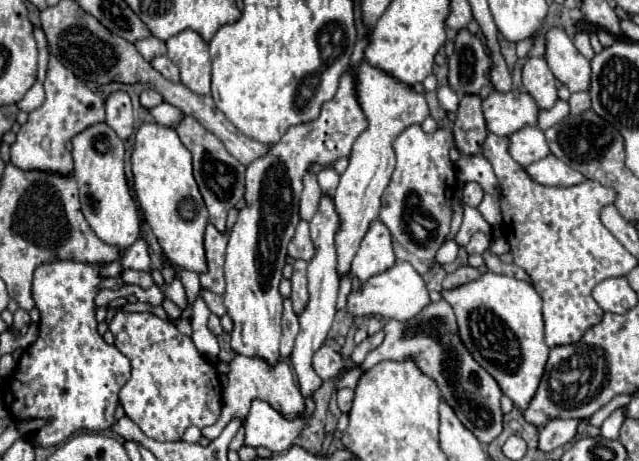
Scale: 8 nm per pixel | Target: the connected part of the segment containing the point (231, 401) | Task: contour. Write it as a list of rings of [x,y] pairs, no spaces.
[[[237,356],[237,358],[233,358],[229,362],[229,374],[227,374],[227,386],[225,386],[225,392],[223,392],[223,410],[221,410],[221,416],[219,416],[219,420],[215,424],[203,428],[203,436],[209,438],[209,440],[215,440],[233,418],[245,420],[245,416],[249,414],[251,400],[255,400],[255,398],[261,398],[261,400],[269,402],[285,418],[295,418],[305,408],[303,396],[299,396],[299,394],[301,392],[295,386],[293,372],[291,372],[291,368],[289,368],[289,364],[285,360],[269,364],[267,360],[263,360],[259,356],[253,356],[253,358],[249,358],[249,356]]]

